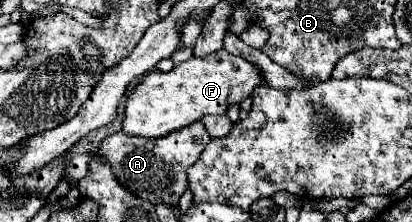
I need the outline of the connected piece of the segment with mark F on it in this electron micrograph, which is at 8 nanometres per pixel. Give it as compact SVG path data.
M224 49L210 53L204 59L192 57L190 61L176 65L170 73L154 69L146 73L128 95L124 105L122 131L148 139L166 137L168 133L188 127L206 115L226 113L230 103L240 103L258 85L262 85L260 71L252 63L244 61L242 57L234 57Z

